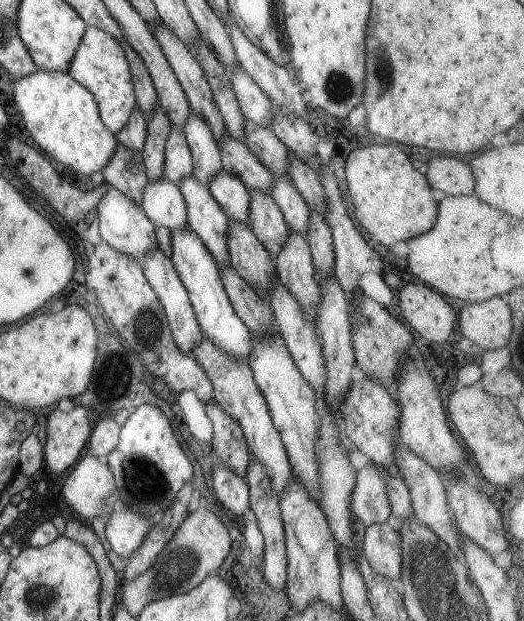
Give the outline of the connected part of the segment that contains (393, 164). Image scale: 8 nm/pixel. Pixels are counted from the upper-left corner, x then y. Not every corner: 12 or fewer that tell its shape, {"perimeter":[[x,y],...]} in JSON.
{"perimeter":[[398,145],[346,159],[354,221],[387,248],[430,231],[438,201]]}

